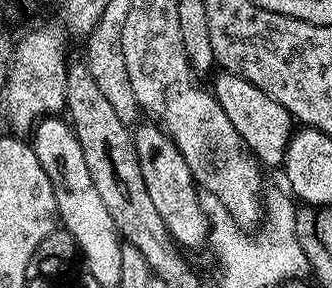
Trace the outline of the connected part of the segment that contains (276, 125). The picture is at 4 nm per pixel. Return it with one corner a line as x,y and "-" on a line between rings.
218,72
213,75
213,78
213,96
220,104
220,108
224,108
224,116
228,116
228,120
232,120
232,128
236,128
236,132
247,150
263,167
281,167
290,143
290,135
296,129
295,119
290,117
284,104
276,104
276,100
272,100
272,96
268,96
268,92
260,92
260,88
256,88
256,84
248,84
248,80
235,74

